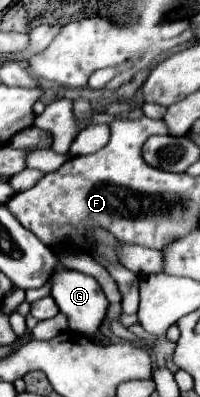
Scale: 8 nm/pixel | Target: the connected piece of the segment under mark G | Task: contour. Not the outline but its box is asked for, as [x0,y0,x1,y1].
[50,266,108,336]

